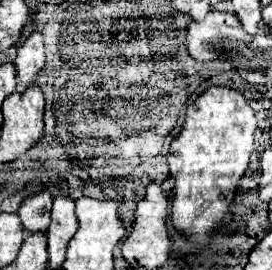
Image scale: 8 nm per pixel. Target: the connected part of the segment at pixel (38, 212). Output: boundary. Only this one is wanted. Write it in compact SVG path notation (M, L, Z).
M43 189L41 193L23 201L19 209L19 219L25 231L29 233L47 233L49 215L51 215L51 193Z

